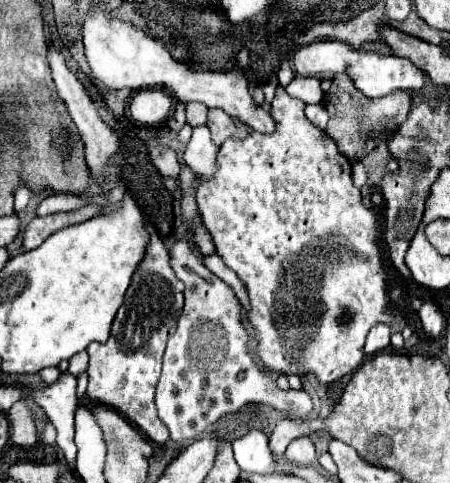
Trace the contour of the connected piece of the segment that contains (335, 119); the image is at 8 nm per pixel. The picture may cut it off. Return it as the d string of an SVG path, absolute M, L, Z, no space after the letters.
M342 73L334 76L332 87L324 97L324 105L330 113L330 121L326 127L328 135L336 141L338 149L346 157L362 159L376 145L388 141L390 135L402 125L412 109L412 97L408 91L392 91L382 99L366 99L364 93L354 87L352 79Z

